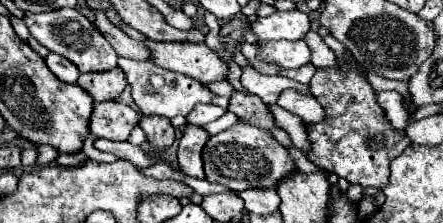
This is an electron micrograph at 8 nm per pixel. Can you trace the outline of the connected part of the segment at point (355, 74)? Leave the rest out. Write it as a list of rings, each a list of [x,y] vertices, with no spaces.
[[[331,34],[323,39],[336,55],[337,68],[315,68],[315,74],[309,82],[309,90],[323,106],[325,118],[317,124],[307,124],[307,136],[311,140],[307,158],[315,166],[345,178],[349,184],[359,184],[363,188],[383,188],[389,182],[391,160],[395,160],[411,144],[411,140],[403,130],[391,126],[383,108],[377,104],[377,92],[371,88],[363,72],[345,62],[346,48],[343,44]]]

